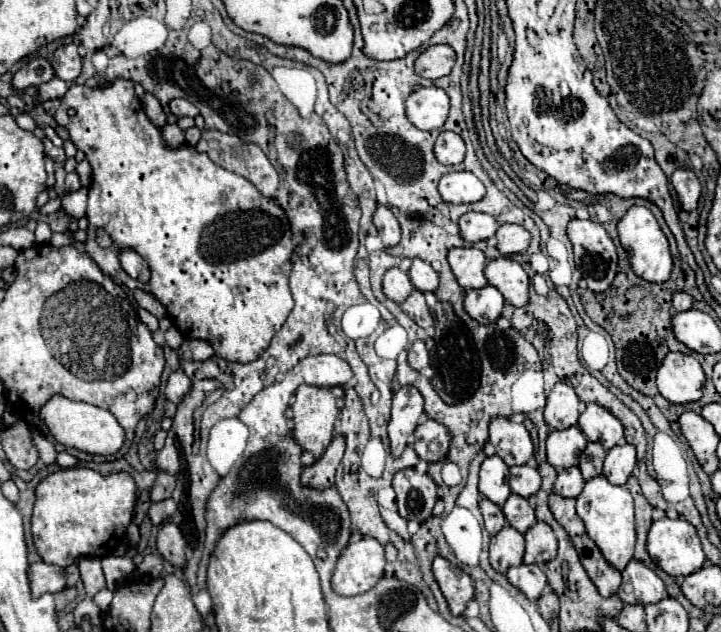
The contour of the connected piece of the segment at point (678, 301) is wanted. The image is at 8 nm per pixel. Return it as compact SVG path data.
M675 292L671 304L677 312L683 312L683 310L689 310L693 306L693 298L687 292Z

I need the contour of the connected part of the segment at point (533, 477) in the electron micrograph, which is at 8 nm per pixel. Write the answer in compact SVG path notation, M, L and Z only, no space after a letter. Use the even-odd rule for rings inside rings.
M513 466L509 470L509 488L513 494L529 498L541 488L541 476L531 466Z

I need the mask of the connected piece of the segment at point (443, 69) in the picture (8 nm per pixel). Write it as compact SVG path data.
M429 46L415 58L415 74L421 78L441 78L451 72L455 52L449 46Z

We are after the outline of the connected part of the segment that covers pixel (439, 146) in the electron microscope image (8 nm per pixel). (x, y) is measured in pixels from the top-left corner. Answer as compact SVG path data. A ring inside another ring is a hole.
M441 132L435 140L435 158L441 164L461 164L465 158L465 142L455 132Z

